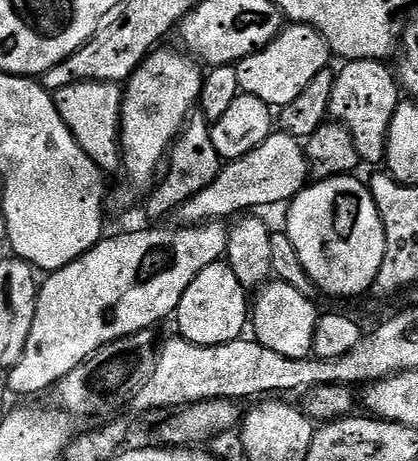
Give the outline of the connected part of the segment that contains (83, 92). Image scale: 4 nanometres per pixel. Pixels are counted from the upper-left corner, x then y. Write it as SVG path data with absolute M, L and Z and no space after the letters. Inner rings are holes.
M81 82L53 91L54 103L66 131L73 136L76 144L80 144L80 148L84 148L84 152L88 152L88 156L103 172L122 166L120 117L123 93L123 87L112 82Z

